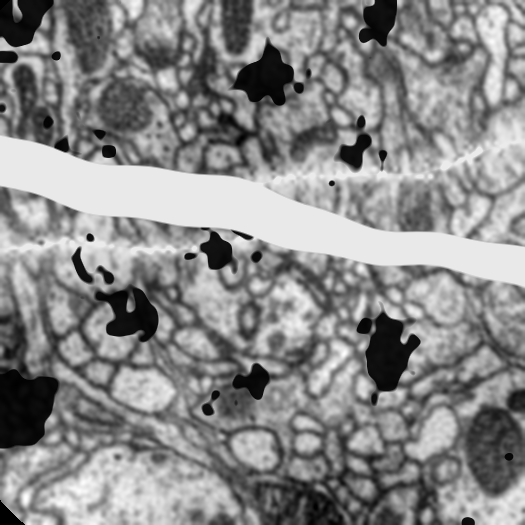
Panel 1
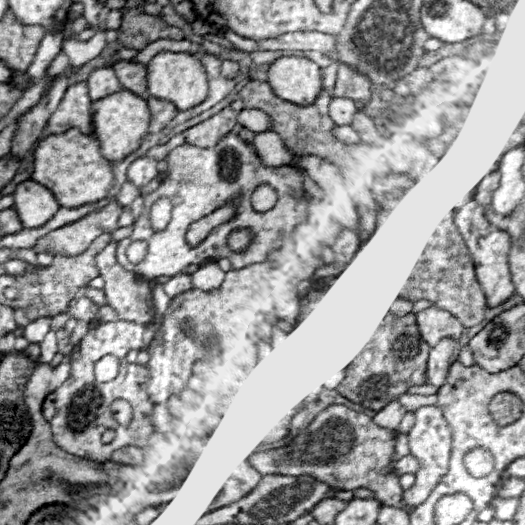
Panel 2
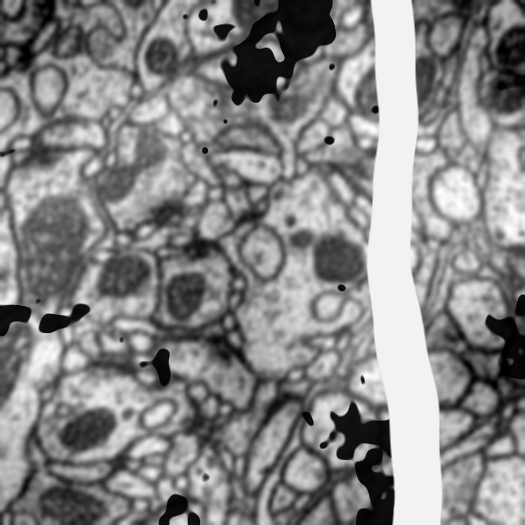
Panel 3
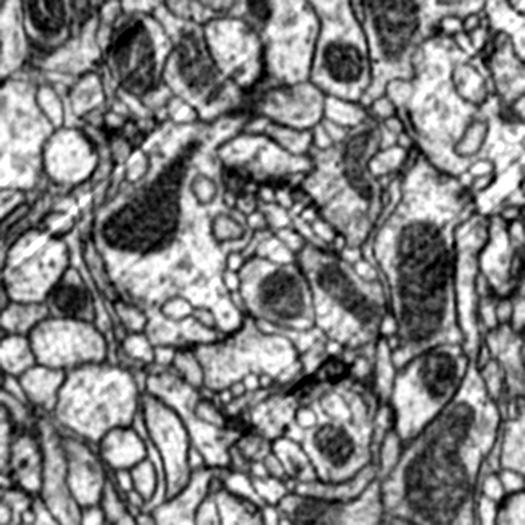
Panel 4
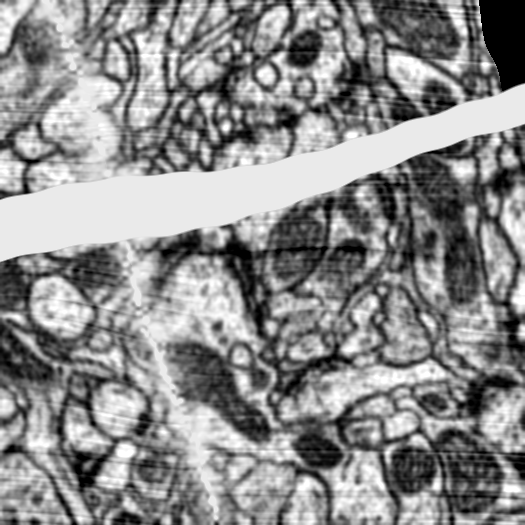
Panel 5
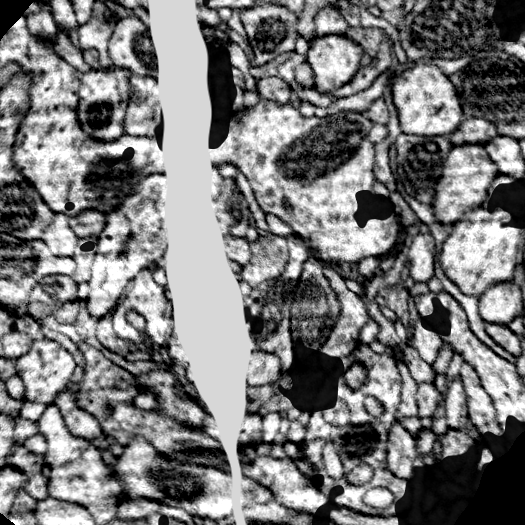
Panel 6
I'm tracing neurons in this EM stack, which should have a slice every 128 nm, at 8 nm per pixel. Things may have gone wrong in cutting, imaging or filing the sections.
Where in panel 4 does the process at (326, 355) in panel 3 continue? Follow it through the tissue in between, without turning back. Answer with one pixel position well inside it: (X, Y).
(134, 345)

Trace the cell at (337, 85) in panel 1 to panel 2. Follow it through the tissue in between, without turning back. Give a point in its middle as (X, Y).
(176, 407)

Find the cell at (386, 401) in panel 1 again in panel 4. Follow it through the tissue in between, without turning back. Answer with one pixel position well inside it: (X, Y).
(154, 100)

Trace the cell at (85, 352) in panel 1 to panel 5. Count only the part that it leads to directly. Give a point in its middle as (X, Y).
(8, 170)

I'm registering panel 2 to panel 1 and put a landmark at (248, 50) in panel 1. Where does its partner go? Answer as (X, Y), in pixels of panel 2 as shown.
(105, 391)

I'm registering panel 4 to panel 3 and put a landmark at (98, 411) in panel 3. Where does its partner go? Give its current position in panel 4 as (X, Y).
(333, 423)

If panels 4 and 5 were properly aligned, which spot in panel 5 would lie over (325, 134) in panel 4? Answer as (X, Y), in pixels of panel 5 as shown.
(387, 402)

